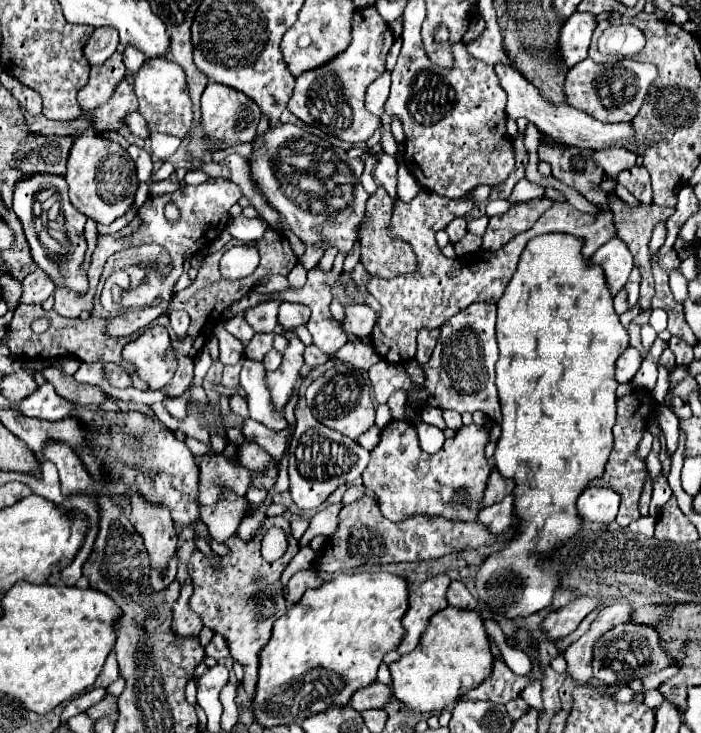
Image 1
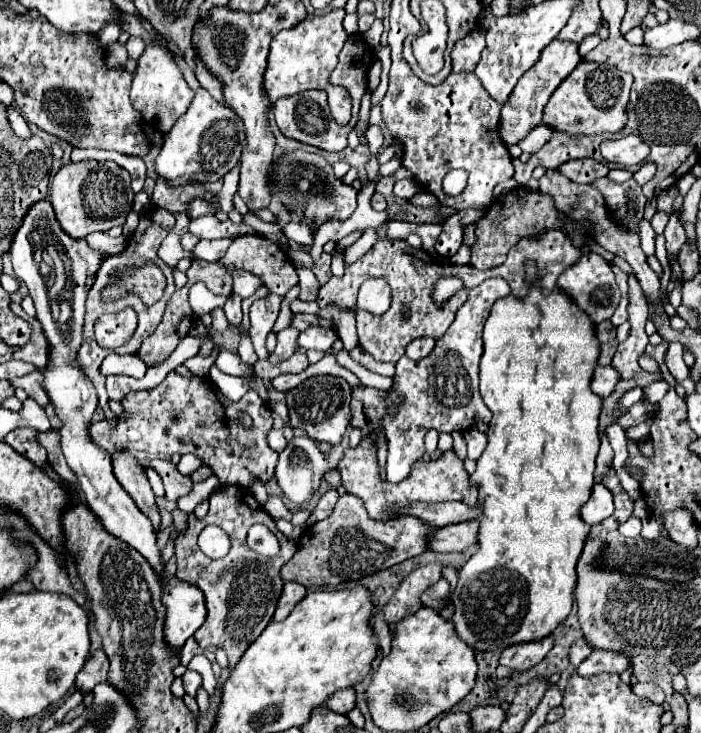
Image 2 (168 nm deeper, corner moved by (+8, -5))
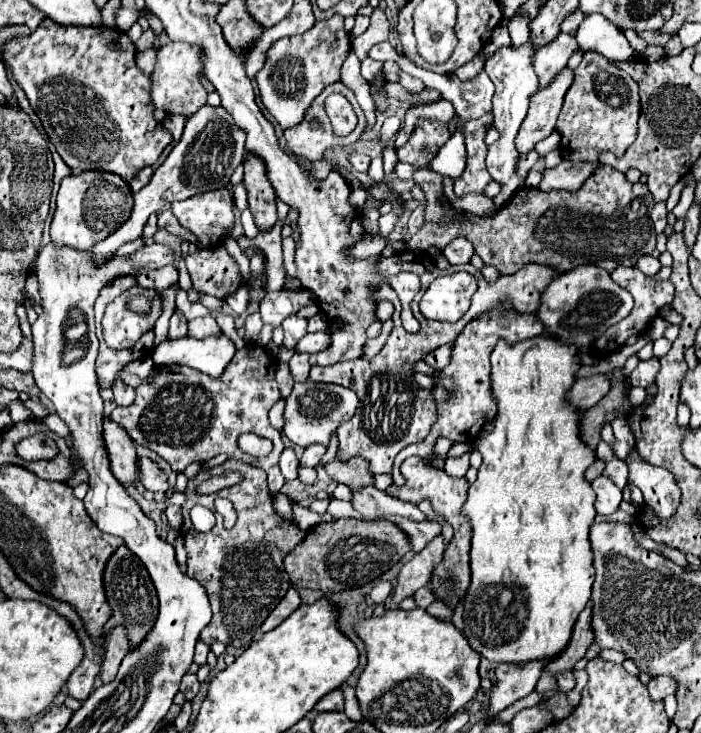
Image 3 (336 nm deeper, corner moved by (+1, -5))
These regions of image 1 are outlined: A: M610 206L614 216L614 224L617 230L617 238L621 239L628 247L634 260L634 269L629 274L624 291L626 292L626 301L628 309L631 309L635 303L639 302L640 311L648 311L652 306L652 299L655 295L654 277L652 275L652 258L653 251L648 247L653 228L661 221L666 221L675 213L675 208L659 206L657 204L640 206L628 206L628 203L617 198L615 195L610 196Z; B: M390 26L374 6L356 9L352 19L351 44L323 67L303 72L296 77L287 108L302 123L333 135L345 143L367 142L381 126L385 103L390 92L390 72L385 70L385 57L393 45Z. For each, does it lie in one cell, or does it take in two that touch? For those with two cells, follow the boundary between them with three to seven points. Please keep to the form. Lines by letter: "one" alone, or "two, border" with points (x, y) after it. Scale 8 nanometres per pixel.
A: two, border (634, 268), (640, 275), (638, 301)
B: two, border (385, 71), (366, 89), (364, 94), (364, 106), (379, 118)

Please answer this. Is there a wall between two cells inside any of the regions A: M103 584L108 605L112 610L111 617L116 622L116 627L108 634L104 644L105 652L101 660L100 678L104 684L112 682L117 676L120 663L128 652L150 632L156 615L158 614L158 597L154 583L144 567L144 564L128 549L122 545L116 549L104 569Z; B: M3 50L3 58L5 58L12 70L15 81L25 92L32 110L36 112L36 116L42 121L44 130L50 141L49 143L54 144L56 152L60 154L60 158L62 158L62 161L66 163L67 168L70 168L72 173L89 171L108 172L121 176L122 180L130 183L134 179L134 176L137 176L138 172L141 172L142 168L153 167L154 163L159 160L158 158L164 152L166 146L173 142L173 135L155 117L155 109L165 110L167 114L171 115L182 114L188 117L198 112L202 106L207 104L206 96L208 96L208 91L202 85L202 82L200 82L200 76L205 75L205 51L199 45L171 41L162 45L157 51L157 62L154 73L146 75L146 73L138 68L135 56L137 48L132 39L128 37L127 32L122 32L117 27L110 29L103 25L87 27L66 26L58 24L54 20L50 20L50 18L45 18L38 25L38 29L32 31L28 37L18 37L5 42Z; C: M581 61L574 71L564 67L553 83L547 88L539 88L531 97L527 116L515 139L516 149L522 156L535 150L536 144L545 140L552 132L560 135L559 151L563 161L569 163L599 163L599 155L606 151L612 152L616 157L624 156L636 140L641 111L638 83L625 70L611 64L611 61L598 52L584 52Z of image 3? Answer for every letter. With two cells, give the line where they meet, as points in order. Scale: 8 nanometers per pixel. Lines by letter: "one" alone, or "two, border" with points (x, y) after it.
A: two, border (117, 625), (119, 624), (127, 631), (131, 648)
B: two, border (151, 75), (150, 98), (155, 108)
C: two, border (573, 71), (571, 84), (564, 94), (563, 102), (556, 118), (555, 131)

